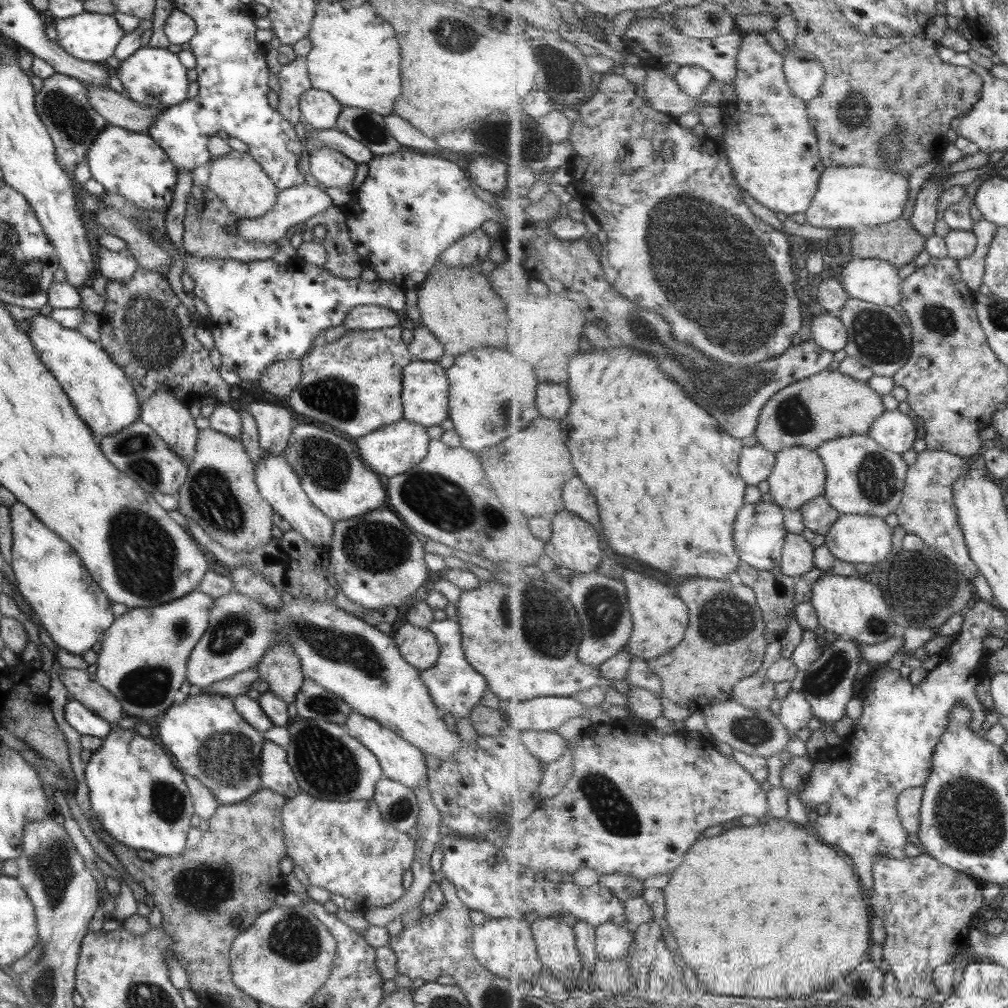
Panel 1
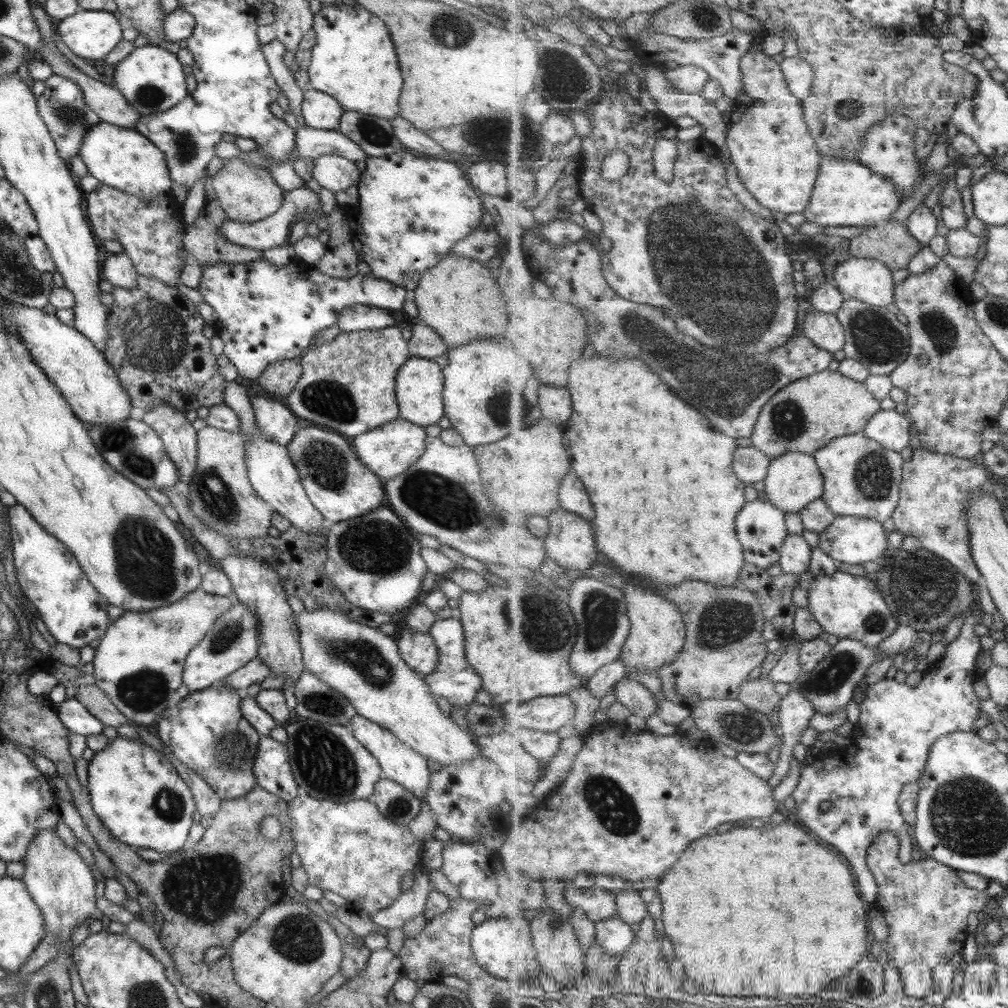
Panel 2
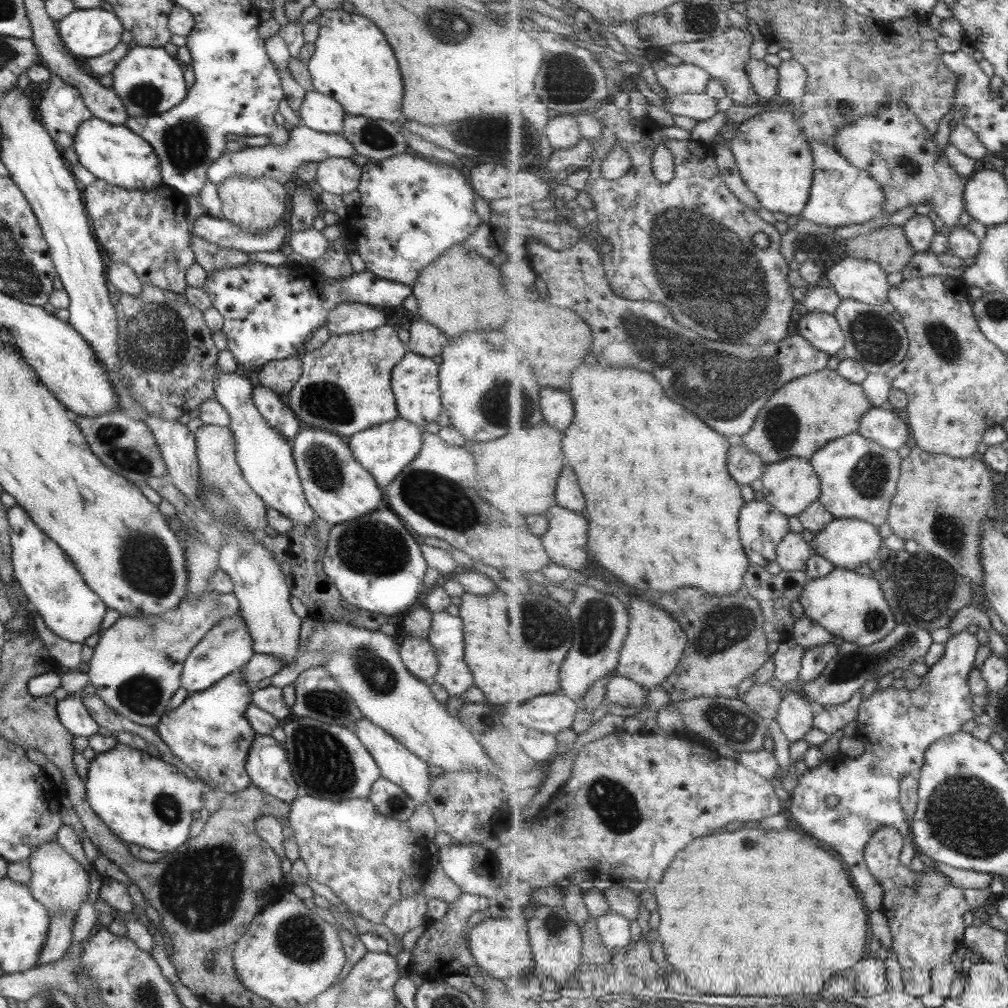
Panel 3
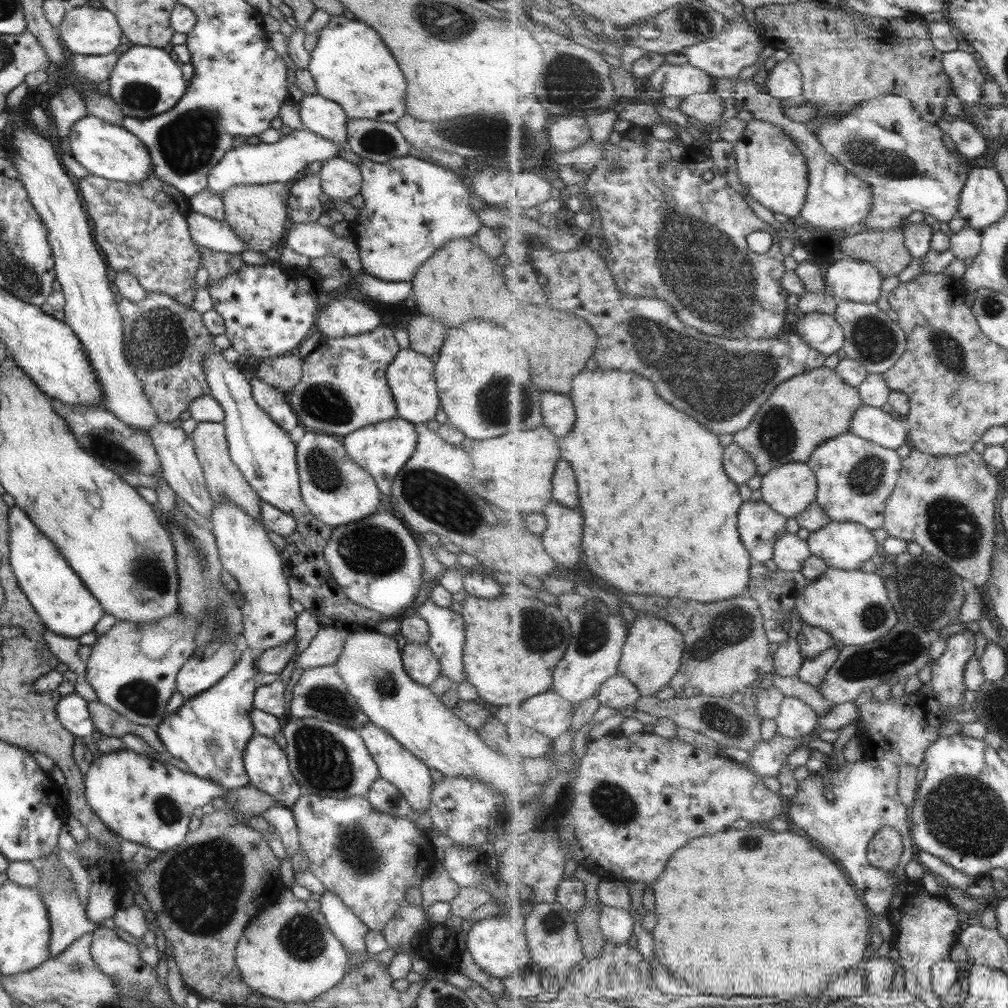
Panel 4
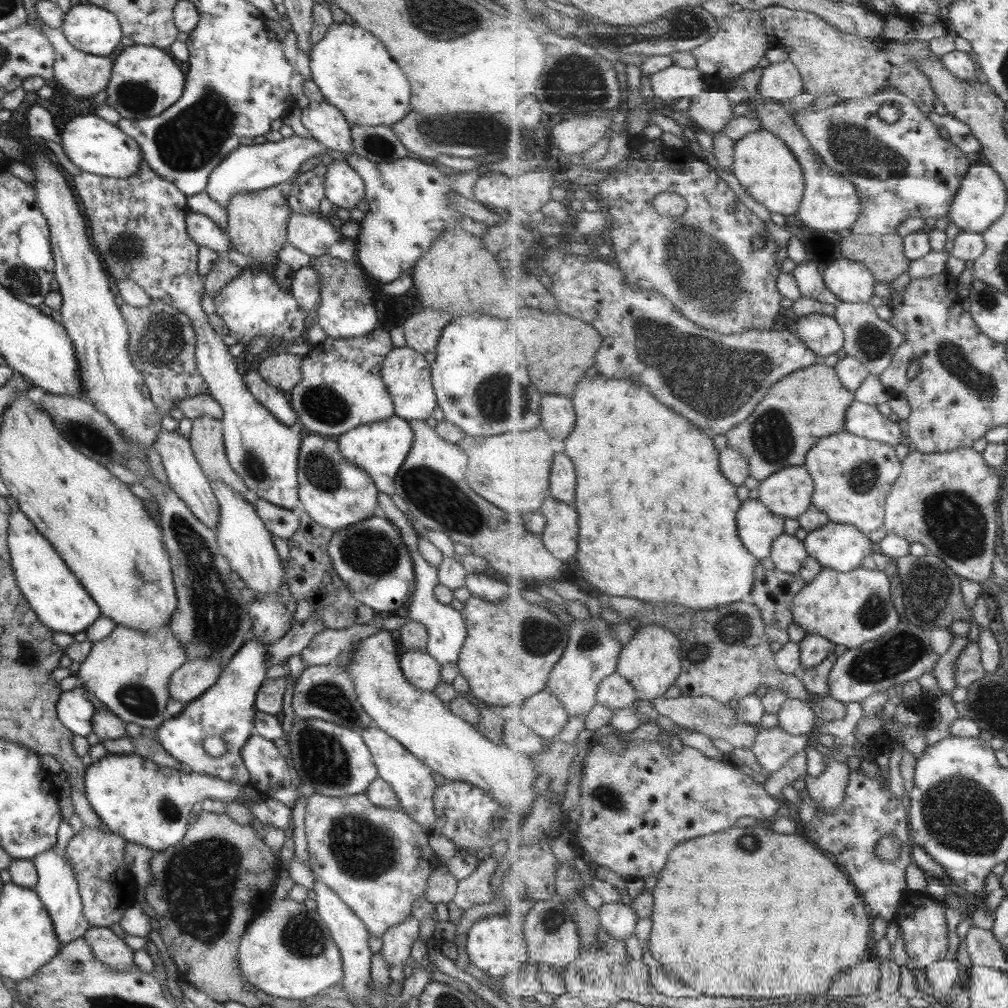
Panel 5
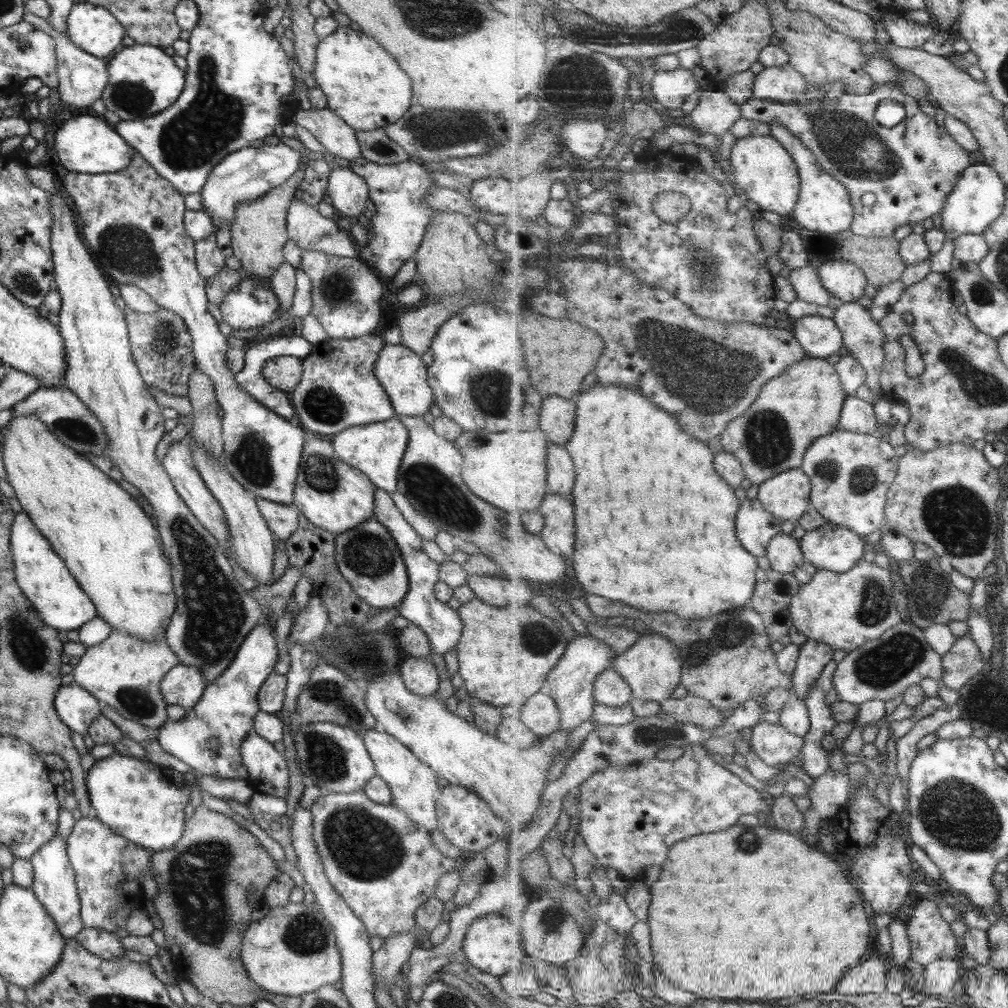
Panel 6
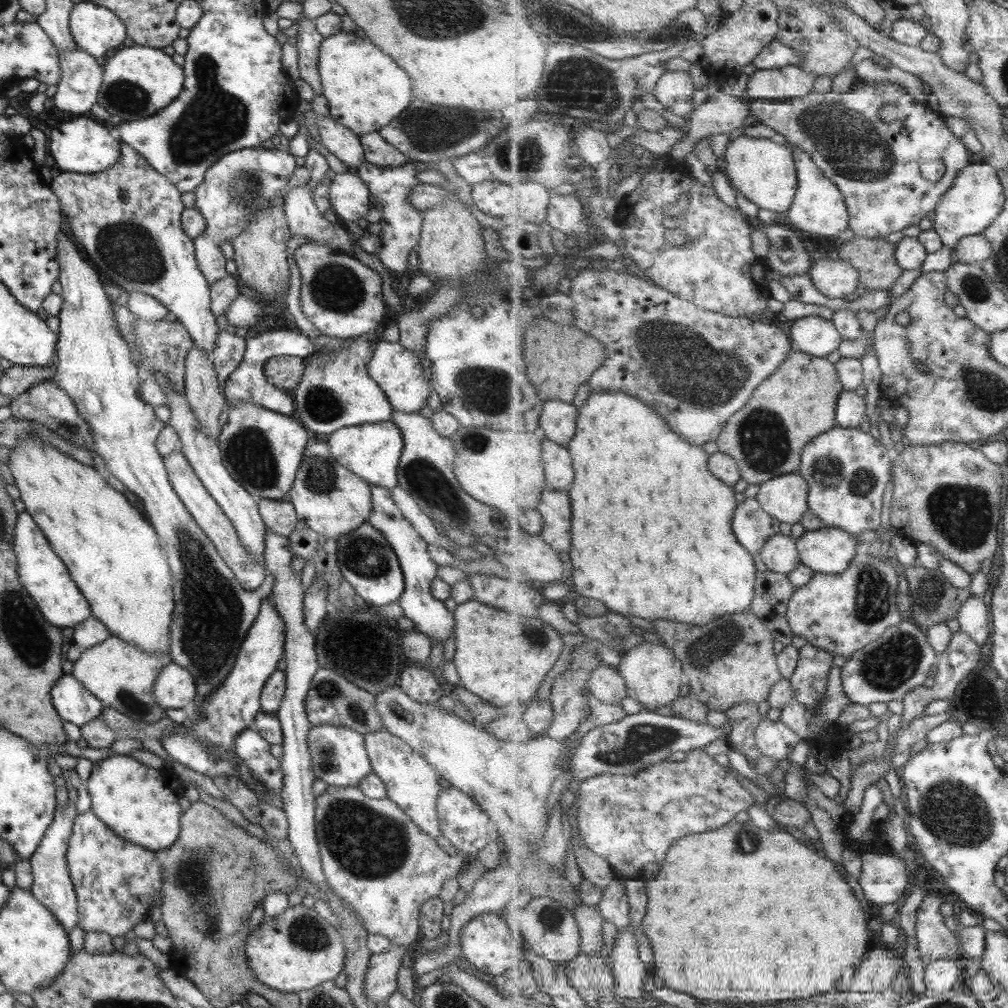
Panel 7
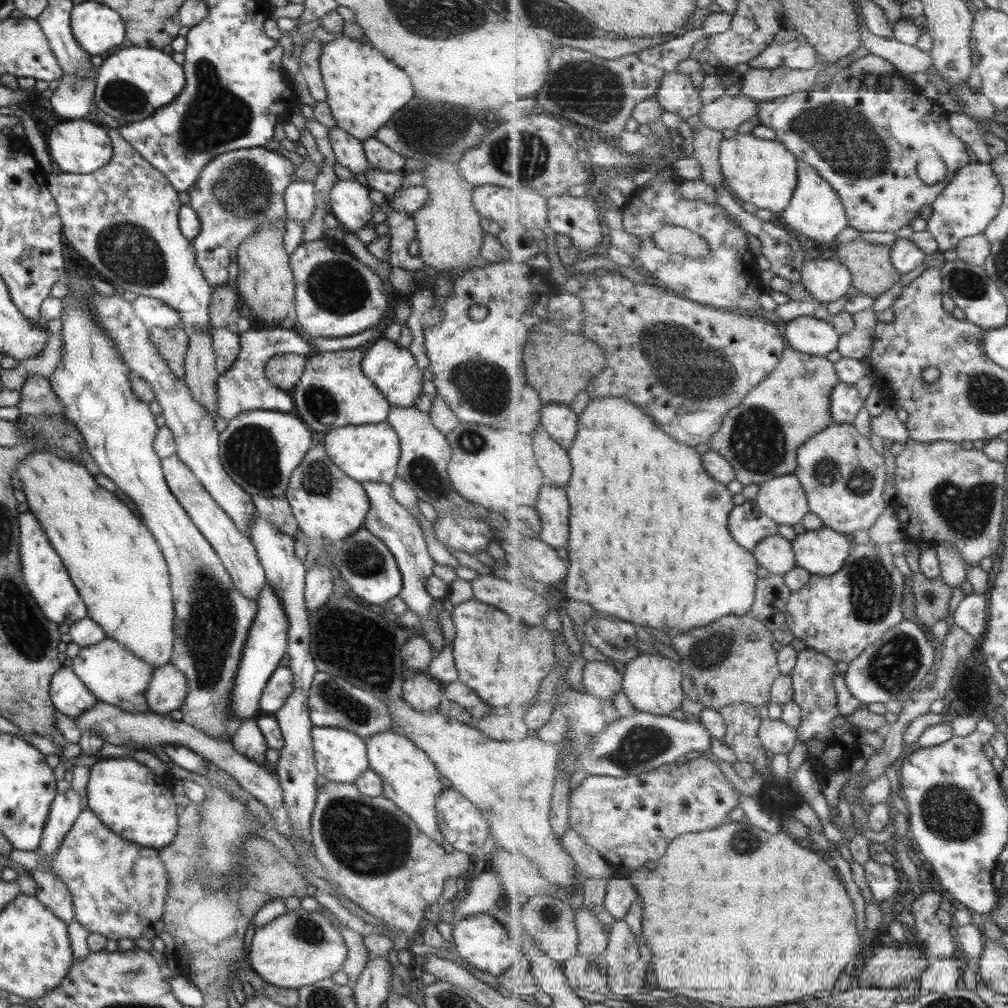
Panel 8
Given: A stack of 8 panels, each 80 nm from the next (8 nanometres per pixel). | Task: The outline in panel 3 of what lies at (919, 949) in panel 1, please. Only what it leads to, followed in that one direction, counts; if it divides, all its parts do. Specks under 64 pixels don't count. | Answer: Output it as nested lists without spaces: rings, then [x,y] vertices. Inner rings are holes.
[[[885,827],[875,831],[868,843],[864,858],[869,871],[884,886],[883,914],[891,930],[891,950],[903,965],[902,975],[906,991],[911,996],[927,996],[932,990],[932,970],[951,962],[953,954],[964,947],[965,912],[981,910],[991,892],[987,887],[957,886],[941,868],[929,862],[924,874],[911,872],[900,858],[904,837],[895,828]]]

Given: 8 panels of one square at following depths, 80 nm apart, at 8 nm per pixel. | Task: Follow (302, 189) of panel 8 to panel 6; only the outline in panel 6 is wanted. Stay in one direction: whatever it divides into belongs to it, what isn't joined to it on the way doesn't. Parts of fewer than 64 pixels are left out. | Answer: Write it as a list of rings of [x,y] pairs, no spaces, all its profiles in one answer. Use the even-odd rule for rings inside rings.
[[[291,196],[286,208],[286,231],[289,240],[297,243],[300,249],[324,252],[333,256],[358,258],[357,244],[345,229],[339,228],[336,219],[319,215],[316,205],[305,204],[301,199]]]

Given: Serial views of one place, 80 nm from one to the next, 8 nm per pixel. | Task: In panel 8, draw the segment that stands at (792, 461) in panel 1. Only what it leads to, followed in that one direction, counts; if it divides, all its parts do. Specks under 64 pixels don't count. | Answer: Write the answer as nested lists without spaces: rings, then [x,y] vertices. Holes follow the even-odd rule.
[[[795,474],[779,476],[759,486],[756,506],[779,524],[799,524],[808,515],[810,504]]]

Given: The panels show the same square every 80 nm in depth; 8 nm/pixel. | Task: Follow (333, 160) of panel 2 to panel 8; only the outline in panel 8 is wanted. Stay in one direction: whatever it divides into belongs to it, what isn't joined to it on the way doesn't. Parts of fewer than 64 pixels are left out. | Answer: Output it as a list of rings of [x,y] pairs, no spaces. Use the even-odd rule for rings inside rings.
[[[339,179],[329,190],[327,210],[348,233],[371,225],[373,203],[367,197],[368,192],[367,187],[353,179]]]

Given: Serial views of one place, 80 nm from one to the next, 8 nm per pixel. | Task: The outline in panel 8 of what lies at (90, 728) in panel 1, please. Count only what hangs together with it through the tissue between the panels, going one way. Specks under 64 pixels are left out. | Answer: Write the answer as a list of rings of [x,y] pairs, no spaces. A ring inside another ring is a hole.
[[[62,664],[51,675],[49,694],[54,708],[73,720],[97,701],[71,667]]]

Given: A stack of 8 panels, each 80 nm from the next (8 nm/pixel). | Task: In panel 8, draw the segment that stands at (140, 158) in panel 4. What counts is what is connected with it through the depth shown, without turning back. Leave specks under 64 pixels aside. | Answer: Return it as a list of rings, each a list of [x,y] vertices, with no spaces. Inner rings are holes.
[[[73,119],[58,123],[47,137],[46,144],[51,160],[63,173],[86,175],[101,168],[111,156],[111,143],[106,128],[84,119]]]

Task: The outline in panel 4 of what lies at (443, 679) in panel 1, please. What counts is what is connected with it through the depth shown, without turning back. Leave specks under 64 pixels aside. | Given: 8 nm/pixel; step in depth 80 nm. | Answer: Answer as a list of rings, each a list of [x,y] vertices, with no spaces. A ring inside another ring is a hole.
[[[429,597],[415,608],[415,615],[428,626],[426,647],[440,662],[440,674],[454,682],[454,688],[464,678],[462,648],[464,645],[464,622],[459,614],[449,608],[439,608]]]

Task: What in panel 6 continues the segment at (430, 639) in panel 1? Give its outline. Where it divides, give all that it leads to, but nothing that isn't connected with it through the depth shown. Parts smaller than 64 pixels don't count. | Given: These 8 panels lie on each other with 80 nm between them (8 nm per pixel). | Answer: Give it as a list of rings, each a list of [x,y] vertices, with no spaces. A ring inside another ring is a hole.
[[[409,656],[397,667],[404,687],[417,696],[427,697],[437,690],[437,671],[425,656]]]

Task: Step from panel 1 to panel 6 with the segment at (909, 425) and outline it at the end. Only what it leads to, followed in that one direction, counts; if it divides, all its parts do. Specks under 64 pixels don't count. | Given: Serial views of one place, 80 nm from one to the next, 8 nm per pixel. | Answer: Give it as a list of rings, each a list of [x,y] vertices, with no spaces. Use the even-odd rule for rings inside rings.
[[[849,395],[841,414],[840,428],[851,432],[871,433],[873,436],[884,438],[885,434],[891,432],[893,421],[884,426],[879,424],[873,406],[874,404],[869,404],[856,395]]]

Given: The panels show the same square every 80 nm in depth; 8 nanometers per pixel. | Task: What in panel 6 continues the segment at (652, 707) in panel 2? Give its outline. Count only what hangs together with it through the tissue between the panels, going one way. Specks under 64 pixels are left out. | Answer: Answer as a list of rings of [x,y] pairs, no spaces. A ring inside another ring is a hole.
[[[615,668],[601,672],[594,685],[596,702],[608,707],[629,705],[634,696],[631,685]]]

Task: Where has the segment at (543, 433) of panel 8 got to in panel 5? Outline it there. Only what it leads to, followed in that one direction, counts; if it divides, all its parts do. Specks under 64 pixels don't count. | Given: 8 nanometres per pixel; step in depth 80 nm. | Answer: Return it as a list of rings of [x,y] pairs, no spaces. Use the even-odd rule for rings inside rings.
[[[561,452],[561,454],[556,454],[554,461],[551,496],[573,505],[573,502],[575,502],[575,490],[577,490],[577,472],[575,472],[573,460],[565,452]]]

